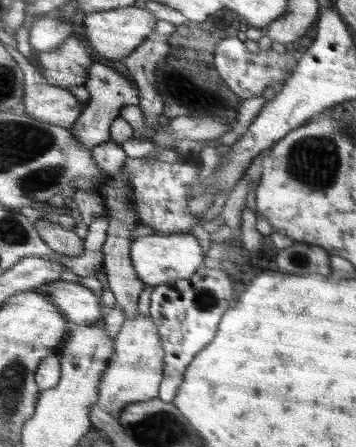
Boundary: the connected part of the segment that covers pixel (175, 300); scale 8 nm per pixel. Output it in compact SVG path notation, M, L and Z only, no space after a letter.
M202 266L186 280L152 288L150 317L156 323L165 350L164 378L157 396L162 402L172 402L188 363L215 338L224 312L233 306L238 293L232 290L228 277L227 271Z

